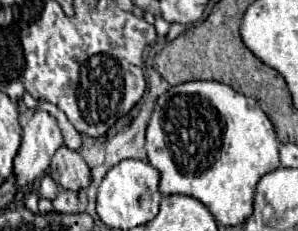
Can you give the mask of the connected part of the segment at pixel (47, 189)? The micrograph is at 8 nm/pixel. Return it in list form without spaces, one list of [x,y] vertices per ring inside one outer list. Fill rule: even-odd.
[[[47,174],[43,180],[41,180],[41,186],[39,186],[39,198],[47,198],[47,200],[53,200],[57,196],[59,188],[57,184],[51,180],[51,176]]]

